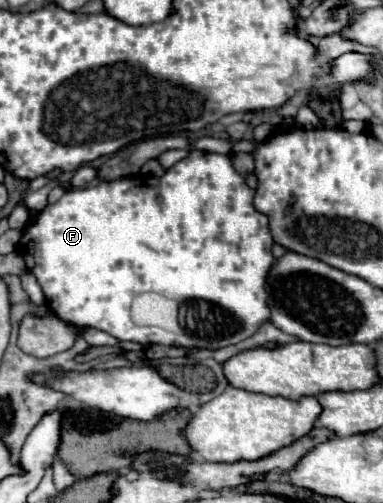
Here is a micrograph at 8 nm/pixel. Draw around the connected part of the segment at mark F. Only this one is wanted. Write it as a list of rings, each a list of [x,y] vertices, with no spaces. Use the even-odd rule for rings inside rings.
[[[192,151],[160,179],[124,177],[84,189],[68,189],[60,201],[46,205],[38,213],[30,229],[28,225],[22,229],[18,253],[42,287],[50,311],[74,327],[102,329],[118,341],[140,345],[162,343],[220,349],[254,335],[258,325],[270,319],[264,281],[274,265],[270,253],[274,241],[268,229],[268,217],[254,209],[252,199],[254,191],[234,171],[230,157]],[[146,291],[190,301],[190,313],[186,313],[186,329],[182,333],[174,335],[172,331],[136,327],[132,323],[132,299]]]

